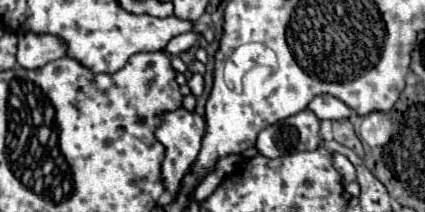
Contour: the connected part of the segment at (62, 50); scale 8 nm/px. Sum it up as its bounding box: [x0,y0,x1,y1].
[17,35,67,69]

